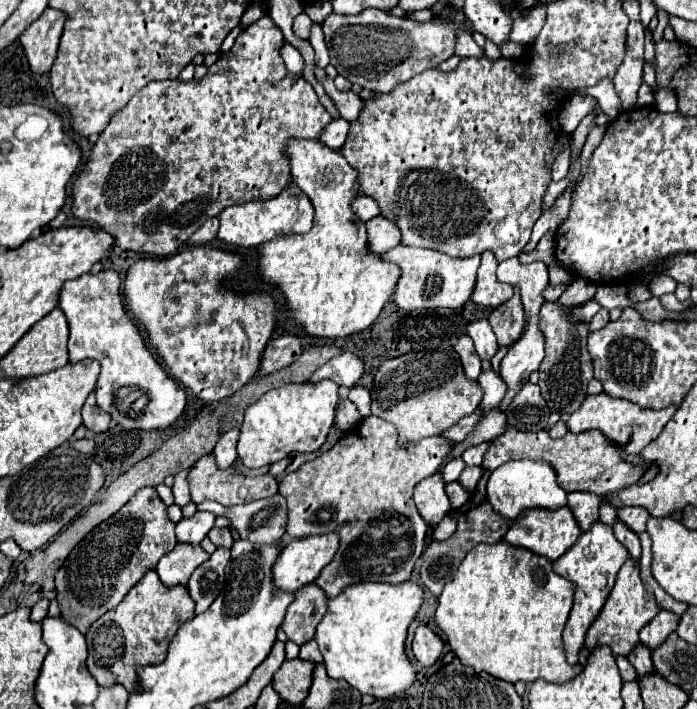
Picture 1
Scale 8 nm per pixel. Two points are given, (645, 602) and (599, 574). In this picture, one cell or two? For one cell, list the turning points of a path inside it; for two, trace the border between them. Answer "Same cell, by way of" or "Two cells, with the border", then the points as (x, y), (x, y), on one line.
Two cells, with the border (584, 645), (589, 627), (591, 627), (593, 621), (601, 613), (601, 609), (605, 606), (615, 586), (615, 581), (621, 567), (630, 558)

